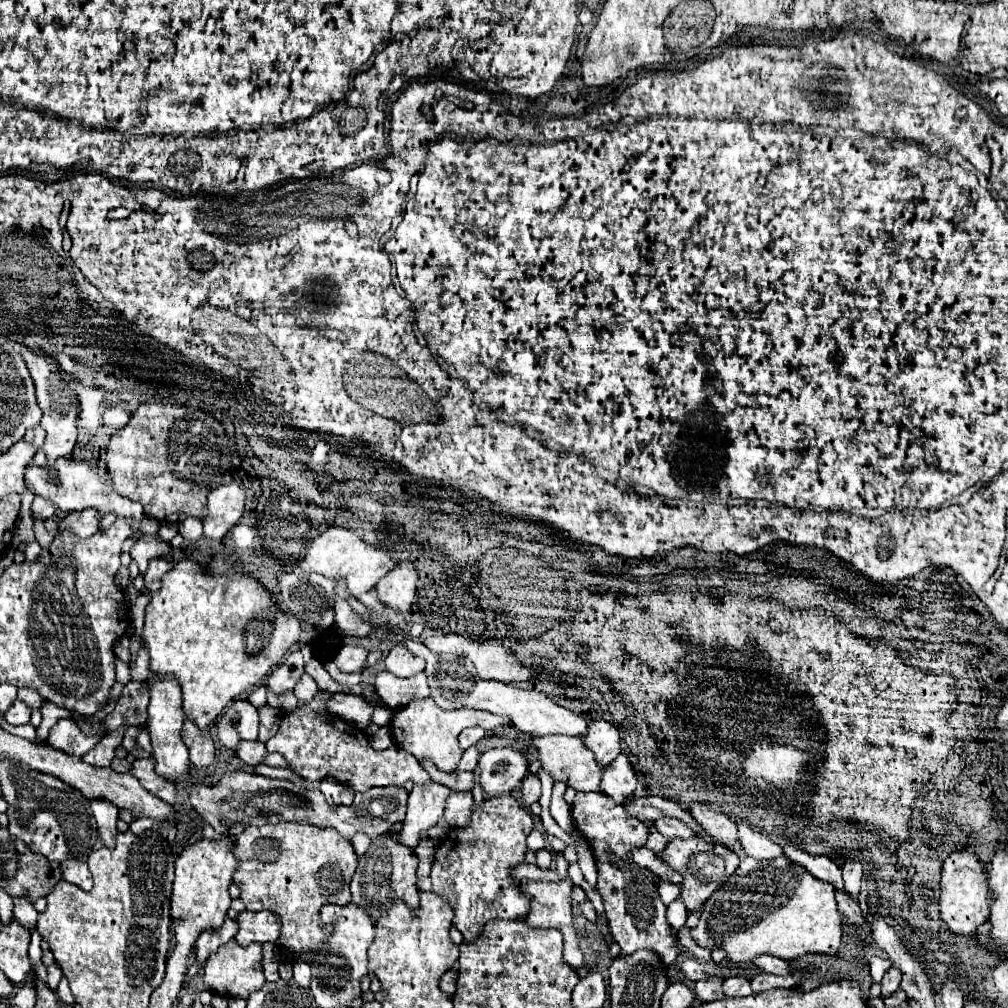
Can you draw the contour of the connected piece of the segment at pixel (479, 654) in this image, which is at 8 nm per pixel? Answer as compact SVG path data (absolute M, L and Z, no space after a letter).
M437 633L437 635L427 635L423 645L435 653L453 653L453 655L469 659L475 665L477 675L481 679L493 679L493 681L503 681L503 683L519 683L519 681L527 681L535 675L533 669L527 669L519 663L519 659L515 657L515 651L511 647L501 645L501 641L497 641L497 639L473 641L473 639L467 639L467 637L457 635L457 633Z

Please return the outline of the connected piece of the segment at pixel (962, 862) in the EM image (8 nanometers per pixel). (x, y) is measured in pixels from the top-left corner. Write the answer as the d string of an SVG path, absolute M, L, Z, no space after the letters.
M955 851L943 863L941 871L941 897L939 897L939 917L941 921L959 935L975 933L979 925L983 925L989 917L991 897L985 869L979 865L979 859L967 851Z

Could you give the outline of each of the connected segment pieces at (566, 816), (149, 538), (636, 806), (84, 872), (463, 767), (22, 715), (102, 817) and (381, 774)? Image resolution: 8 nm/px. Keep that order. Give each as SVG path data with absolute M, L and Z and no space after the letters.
M555 781L553 797L551 797L551 817L559 823L559 827L563 827L565 831L571 831L573 829L573 815L569 813L569 805L563 799L565 789L567 789L565 783Z
M141 535L141 537L133 539L131 557L137 563L139 574L142 576L144 576L147 570L149 559L167 557L167 555L171 555L171 543L167 543L159 535Z
M631 797L623 809L629 813L629 817L637 817L639 821L645 821L647 825L651 825L653 821L657 821L659 817L663 815L669 815L669 817L677 817L681 819L683 823L687 823L689 827L693 827L701 837L707 837L711 839L699 825L697 821L689 815L689 811L681 809L675 801L669 801L669 799L663 799L663 797Z
M63 861L61 863L63 867L63 879L81 887L83 891L89 891L93 887L93 879L91 879L91 873L89 873L89 867L85 861Z
M475 747L467 749L467 751L463 753L463 757L461 757L457 769L455 769L453 773L459 773L459 771L473 771L475 765L477 765L477 759L479 759L479 751L477 751Z
M15 701L13 703L13 707L5 713L5 721L9 723L9 725L25 725L25 723L29 723L29 717L31 717L31 709L23 703L23 701Z
M97 799L97 801L91 801L91 811L97 819L97 831L99 831L103 845L113 847L115 837L117 837L117 813L119 813L119 809L113 807L105 799Z
M317 693L313 701L309 703L299 703L299 707L291 713L283 713L283 719L281 719L281 725L279 725L279 731L275 737L271 737L265 747L267 751L277 751L281 753L287 761L289 761L289 767L299 773L301 777L307 779L307 789L317 789L319 787L319 781L325 779L325 777L337 777L339 783L345 783L345 785L351 785L353 791L367 791L369 787L373 785L379 785L379 787L387 787L387 785L405 785L407 781L413 781L415 785L433 785L435 781L429 777L429 773L417 763L417 759L407 753L405 749L401 747L389 747L385 751L375 751L371 749L369 745L369 737L361 731L361 729L353 729L353 725L333 717L327 707L325 707L325 701L329 699L329 693Z

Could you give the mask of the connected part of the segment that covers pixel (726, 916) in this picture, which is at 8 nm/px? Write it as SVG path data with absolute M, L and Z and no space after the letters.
M743 857L737 871L707 901L699 925L691 937L703 949L723 949L735 965L753 963L761 955L795 959L807 953L835 955L841 945L841 913L835 903L835 887L819 881L787 857L755 861Z

